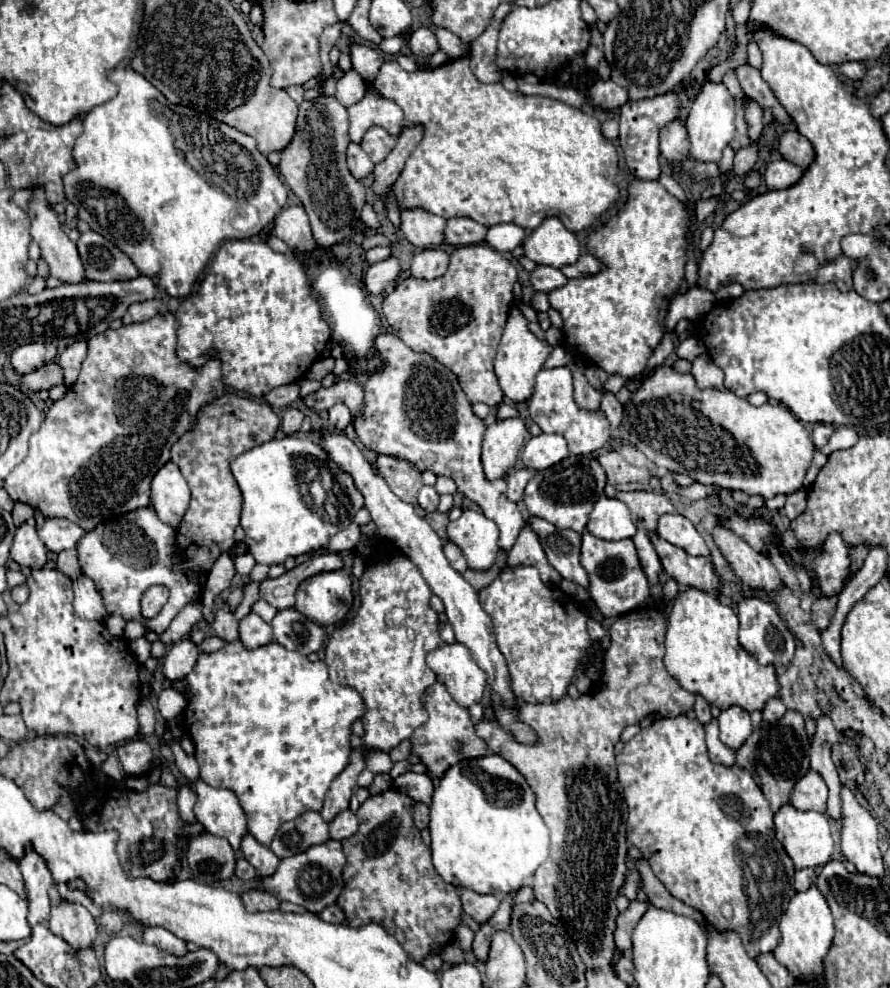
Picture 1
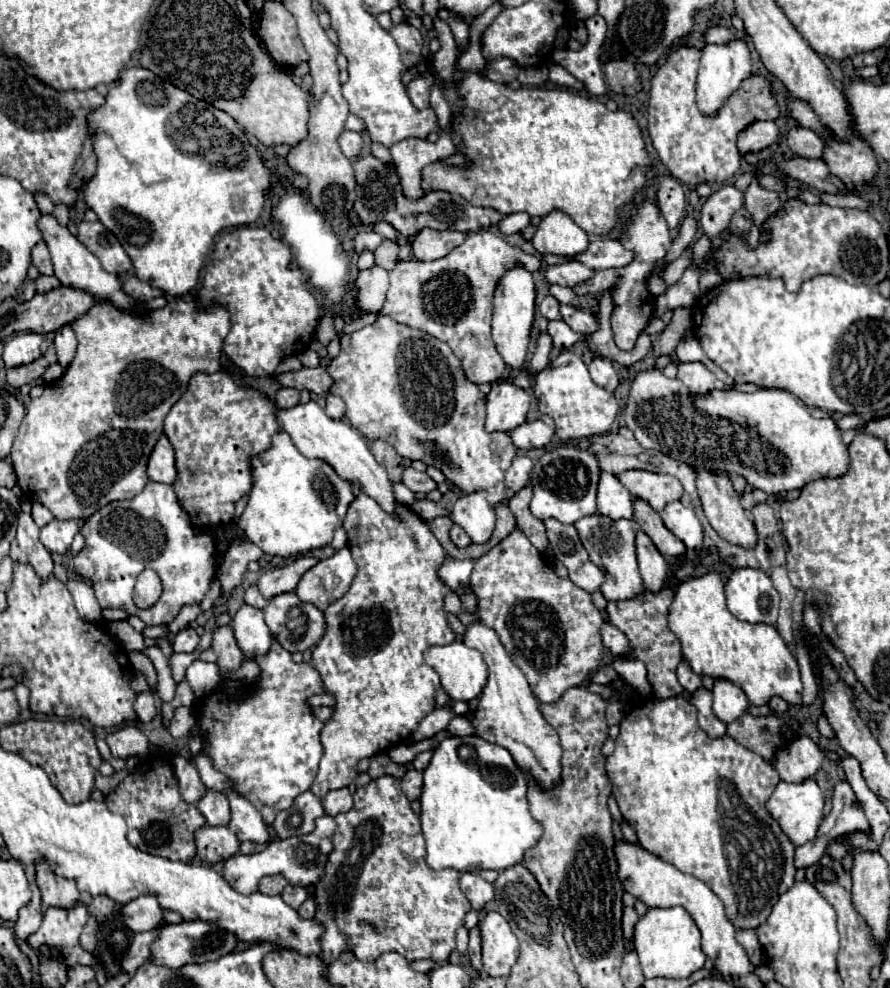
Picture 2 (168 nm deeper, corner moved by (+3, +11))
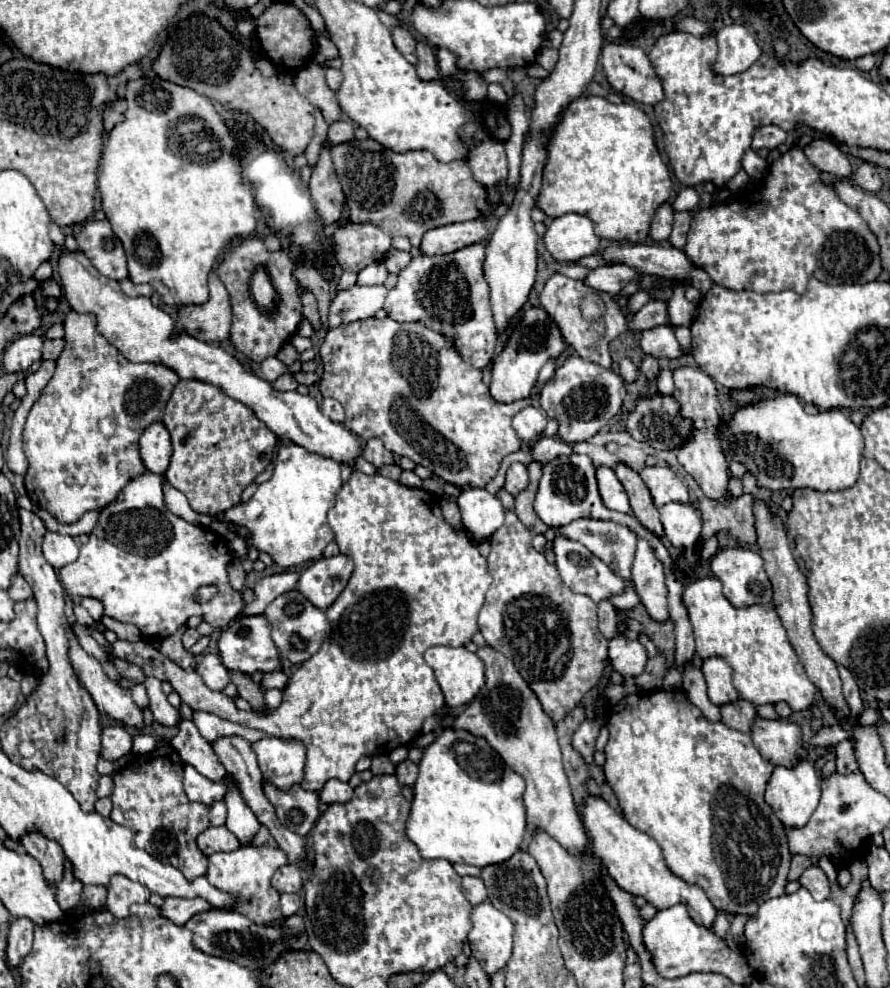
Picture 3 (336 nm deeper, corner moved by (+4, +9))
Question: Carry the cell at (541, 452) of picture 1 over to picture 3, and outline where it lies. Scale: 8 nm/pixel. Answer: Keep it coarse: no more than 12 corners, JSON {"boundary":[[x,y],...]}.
{"boundary":[[526,406],[512,418],[512,428],[526,444],[546,428],[546,414]]}

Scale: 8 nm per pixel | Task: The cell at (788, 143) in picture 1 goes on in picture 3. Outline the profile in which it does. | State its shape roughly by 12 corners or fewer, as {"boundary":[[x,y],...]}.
{"boundary":[[828,138],[804,148],[808,160],[838,178],[852,174],[848,156]]}

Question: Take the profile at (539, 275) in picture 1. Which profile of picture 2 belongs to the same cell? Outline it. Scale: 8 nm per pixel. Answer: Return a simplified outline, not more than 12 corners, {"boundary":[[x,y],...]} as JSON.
{"boundary":[[571,260],[545,268],[549,284],[575,286],[593,270]]}

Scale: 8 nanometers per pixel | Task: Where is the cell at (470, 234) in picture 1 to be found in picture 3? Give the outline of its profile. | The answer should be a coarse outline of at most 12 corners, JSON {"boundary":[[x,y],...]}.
{"boundary":[[330,144],[352,222],[420,246],[494,210],[466,160]]}

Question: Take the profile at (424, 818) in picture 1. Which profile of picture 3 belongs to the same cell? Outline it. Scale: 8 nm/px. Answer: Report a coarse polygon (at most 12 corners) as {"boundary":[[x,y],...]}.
{"boundary":[[402,760],[396,766],[400,784],[412,786],[418,776],[418,764]]}

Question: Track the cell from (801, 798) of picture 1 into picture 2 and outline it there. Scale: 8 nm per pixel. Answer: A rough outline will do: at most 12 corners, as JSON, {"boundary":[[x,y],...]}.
{"boundary":[[801,736],[775,756],[781,780],[801,784],[821,770],[823,750]]}

